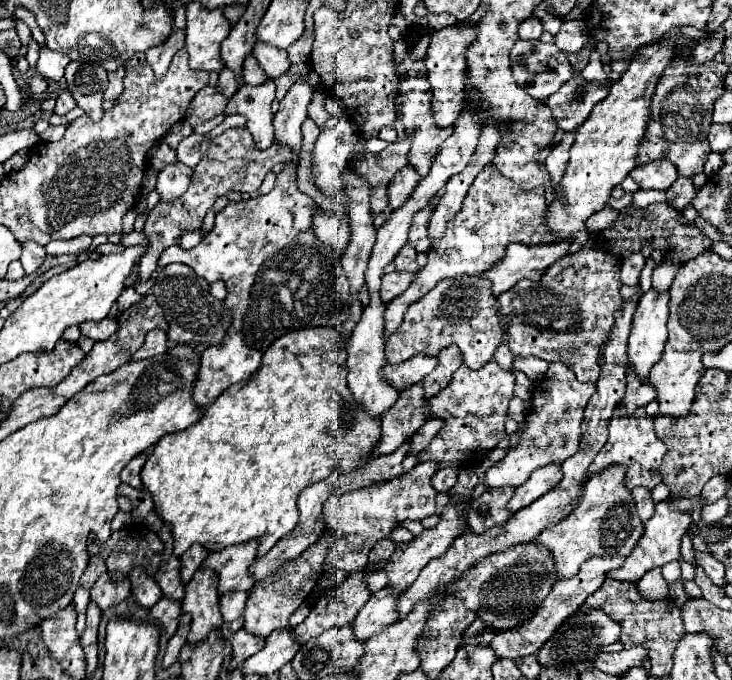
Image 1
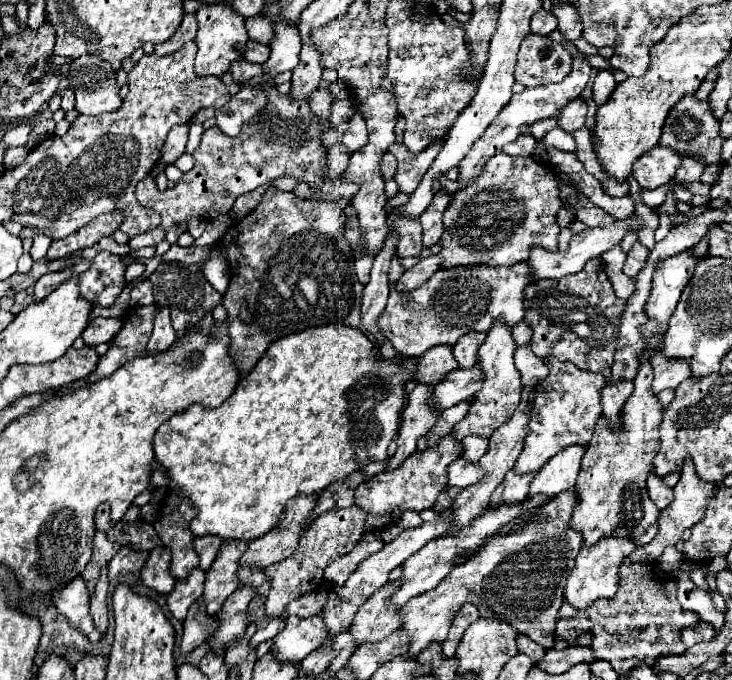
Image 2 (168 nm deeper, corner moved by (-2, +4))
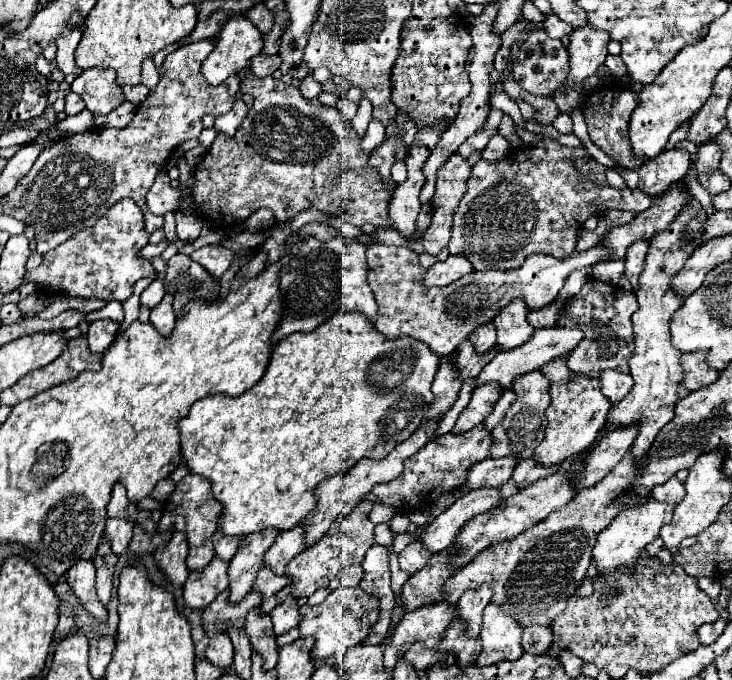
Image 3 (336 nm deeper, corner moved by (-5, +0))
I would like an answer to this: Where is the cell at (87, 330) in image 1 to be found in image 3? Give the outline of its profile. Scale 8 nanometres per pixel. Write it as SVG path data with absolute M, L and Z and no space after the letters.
M97 320L97 322L93 322L89 326L89 332L87 332L89 350L93 354L103 354L111 346L111 342L115 340L117 330L119 330L119 324L113 322L113 320Z

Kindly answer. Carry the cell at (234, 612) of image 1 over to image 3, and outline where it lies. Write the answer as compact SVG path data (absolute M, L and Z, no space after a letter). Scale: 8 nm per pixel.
M297 526L297 528L287 530L277 536L273 546L263 556L263 566L269 568L273 574L283 574L287 562L303 550L305 550L303 530L299 530L299 526Z

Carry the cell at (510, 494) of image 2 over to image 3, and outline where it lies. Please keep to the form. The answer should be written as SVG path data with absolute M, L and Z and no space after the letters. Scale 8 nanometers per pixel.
M529 458L529 460L519 462L519 466L515 466L511 480L517 484L519 490L523 490L523 488L527 488L529 484L537 482L539 478L549 476L551 472L555 472L555 468L543 468L543 466L539 466L533 458Z

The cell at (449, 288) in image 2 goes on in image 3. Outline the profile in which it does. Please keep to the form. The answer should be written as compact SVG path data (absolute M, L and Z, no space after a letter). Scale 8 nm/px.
M373 244L367 248L367 266L369 266L367 282L379 304L375 328L389 340L409 336L417 342L427 344L431 352L445 358L463 340L467 340L467 336L475 330L475 326L483 326L491 322L499 314L499 310L507 306L511 300L523 298L529 310L541 310L557 298L565 278L573 270L583 270L601 260L607 260L607 250L599 250L599 246L589 248L581 254L571 254L565 260L551 258L545 254L533 254L527 256L523 266L511 272L473 270L471 274L465 274L463 278L447 286L423 288L421 280L425 270L419 266L417 254L411 248Z

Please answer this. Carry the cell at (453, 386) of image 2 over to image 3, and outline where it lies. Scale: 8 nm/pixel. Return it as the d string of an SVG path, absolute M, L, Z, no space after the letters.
M541 328L541 330L535 330L533 336L529 338L527 344L523 346L517 346L515 350L503 354L495 354L495 358L491 362L487 362L481 370L481 374L477 376L477 386L481 384L499 384L501 388L509 388L519 376L531 372L531 370L539 370L545 362L565 354L567 350L571 350L571 346L577 346L577 342L583 338L583 334L579 334L579 330L557 330L557 328Z

